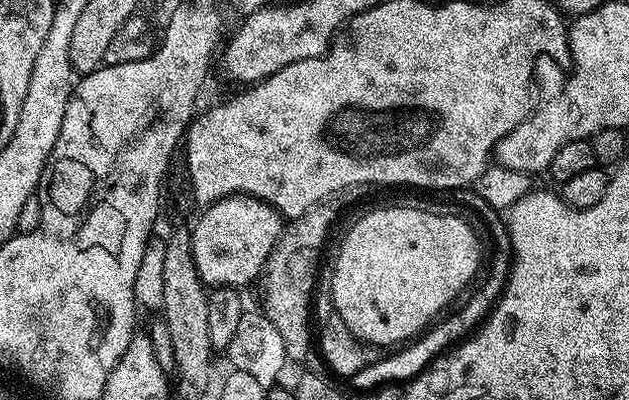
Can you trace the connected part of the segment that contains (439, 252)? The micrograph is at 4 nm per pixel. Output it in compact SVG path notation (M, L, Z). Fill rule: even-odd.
M378 205L352 225L333 262L329 294L337 309L334 310L336 317L351 328L355 337L376 346L392 347L393 342L405 344L416 339L441 314L440 310L476 276L481 266L481 242L476 232L453 214L436 214L417 206Z

